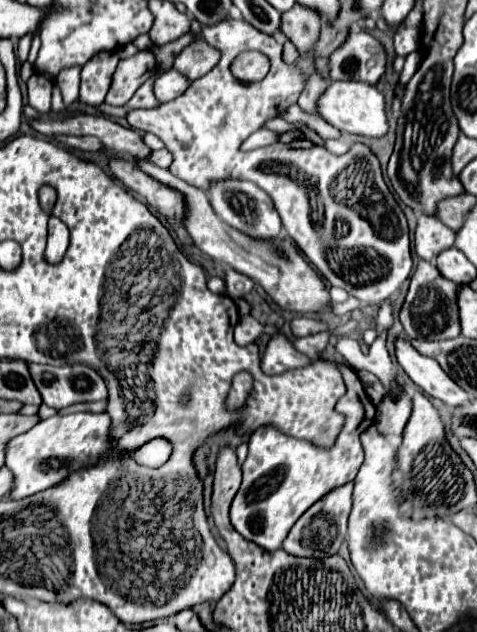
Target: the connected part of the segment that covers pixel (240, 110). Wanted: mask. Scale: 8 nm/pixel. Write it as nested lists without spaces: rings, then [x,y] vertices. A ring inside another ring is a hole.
[[[225,19],[217,27],[203,27],[201,35],[205,37],[205,41],[209,41],[213,47],[217,47],[223,53],[221,61],[207,75],[193,81],[193,85],[179,99],[169,101],[167,105],[159,105],[155,109],[129,111],[127,121],[130,127],[139,129],[143,133],[157,135],[173,153],[173,165],[169,167],[169,171],[203,191],[207,191],[211,181],[221,181],[227,177],[247,179],[257,183],[273,199],[275,209],[279,211],[289,237],[299,245],[299,249],[307,255],[307,259],[315,265],[315,269],[333,287],[341,287],[349,295],[355,295],[359,301],[369,305],[381,305],[383,301],[393,297],[395,291],[401,287],[401,283],[409,277],[413,267],[411,239],[409,239],[407,219],[381,177],[381,167],[377,157],[371,153],[369,147],[361,143],[353,145],[349,153],[337,157],[329,153],[325,147],[313,145],[311,141],[305,139],[287,145],[277,143],[257,151],[241,151],[241,143],[251,133],[261,129],[265,121],[277,117],[289,105],[297,103],[309,75],[303,75],[295,63],[287,65],[281,59],[281,45],[271,35],[257,31],[245,21]],[[245,49],[267,51],[267,57],[271,59],[271,71],[263,81],[243,83],[231,75],[229,71],[231,61]]]

